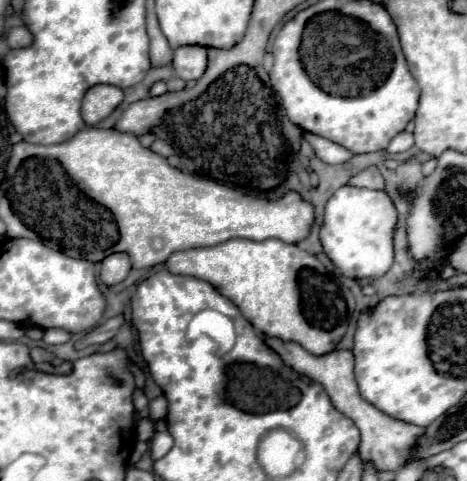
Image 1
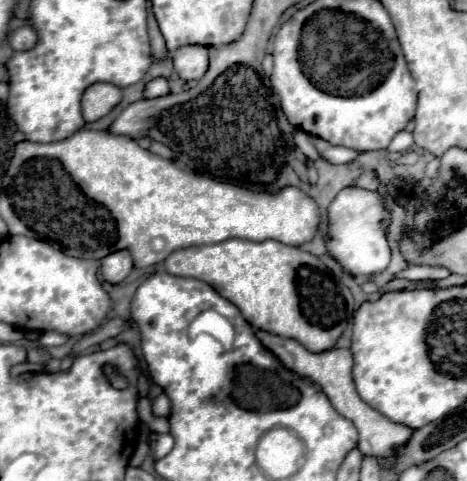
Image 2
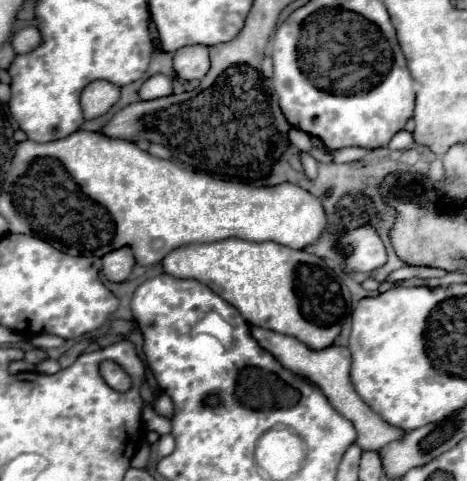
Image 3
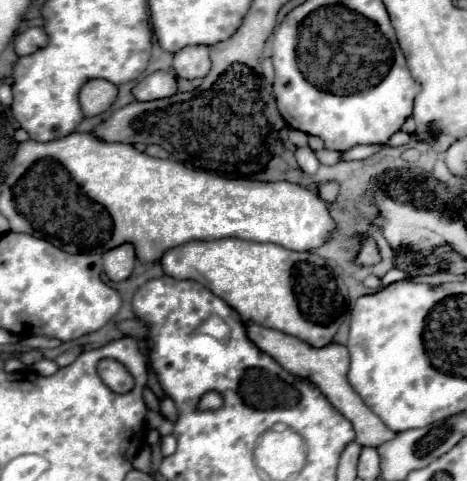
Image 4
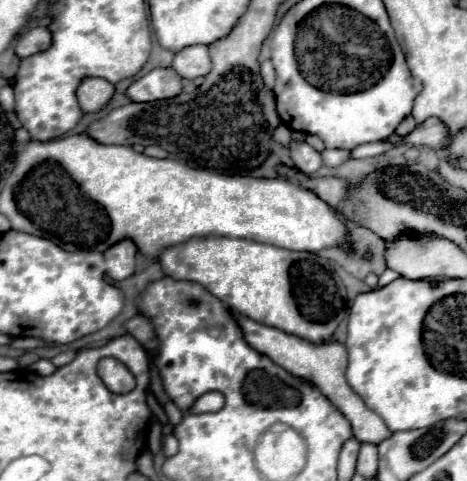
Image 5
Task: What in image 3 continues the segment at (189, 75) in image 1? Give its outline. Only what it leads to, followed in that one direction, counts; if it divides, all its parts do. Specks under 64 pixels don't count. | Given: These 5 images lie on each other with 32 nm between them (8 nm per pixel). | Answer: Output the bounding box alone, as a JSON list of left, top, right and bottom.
[174,46,210,80]

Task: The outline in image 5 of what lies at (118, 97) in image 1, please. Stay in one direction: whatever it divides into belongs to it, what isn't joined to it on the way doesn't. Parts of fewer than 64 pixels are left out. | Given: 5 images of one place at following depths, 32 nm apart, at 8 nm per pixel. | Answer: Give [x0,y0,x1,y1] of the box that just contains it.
[76,78,114,112]

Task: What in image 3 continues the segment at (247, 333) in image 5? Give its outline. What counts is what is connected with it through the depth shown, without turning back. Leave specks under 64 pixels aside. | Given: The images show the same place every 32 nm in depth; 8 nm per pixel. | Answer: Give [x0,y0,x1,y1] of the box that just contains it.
[250,326,404,452]

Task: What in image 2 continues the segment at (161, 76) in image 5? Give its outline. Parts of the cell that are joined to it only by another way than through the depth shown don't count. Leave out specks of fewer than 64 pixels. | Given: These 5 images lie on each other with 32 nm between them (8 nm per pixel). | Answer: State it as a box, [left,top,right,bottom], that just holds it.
[144,78,170,98]

